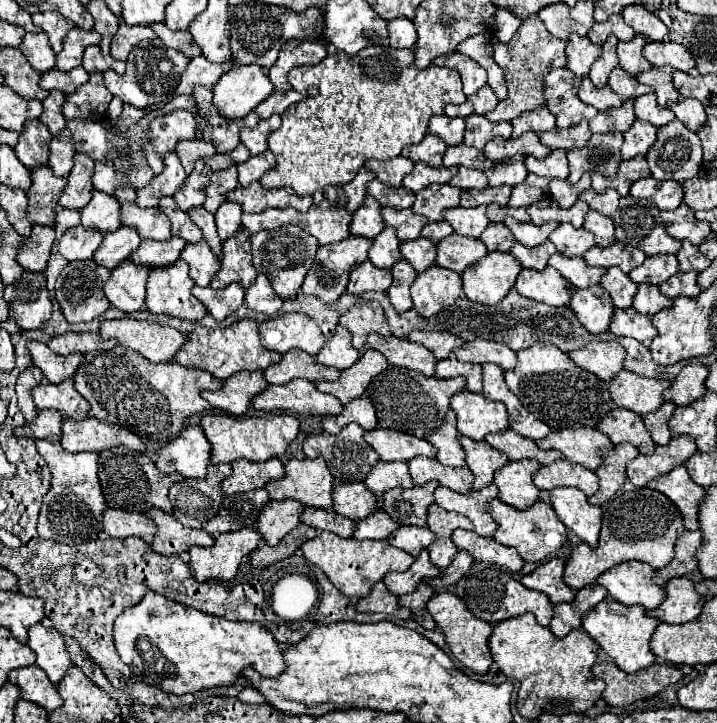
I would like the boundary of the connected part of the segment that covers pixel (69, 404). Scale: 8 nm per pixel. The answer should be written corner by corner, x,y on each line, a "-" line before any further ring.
42,381
32,389
32,399
38,409
56,409
68,419
86,419
90,417
90,405
88,401
74,389
74,381
62,381
62,383
48,383

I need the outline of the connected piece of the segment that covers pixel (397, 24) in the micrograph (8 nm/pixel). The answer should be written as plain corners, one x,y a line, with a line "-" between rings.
396,17
396,21
388,21
388,37
390,37
390,47
412,49
416,43
416,27
410,19

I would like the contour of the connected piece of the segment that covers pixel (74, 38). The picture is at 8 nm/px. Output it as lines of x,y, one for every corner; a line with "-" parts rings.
74,27
68,37
64,37
62,51
56,55
56,69
60,71
70,71
80,65
82,53
88,45
98,45
100,43
100,33
96,31
82,31

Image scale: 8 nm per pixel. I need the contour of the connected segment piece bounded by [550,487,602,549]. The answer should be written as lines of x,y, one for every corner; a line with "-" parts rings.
558,487
550,491
550,503
560,521
572,529
592,549
598,545
602,511
588,503
588,497
576,487

